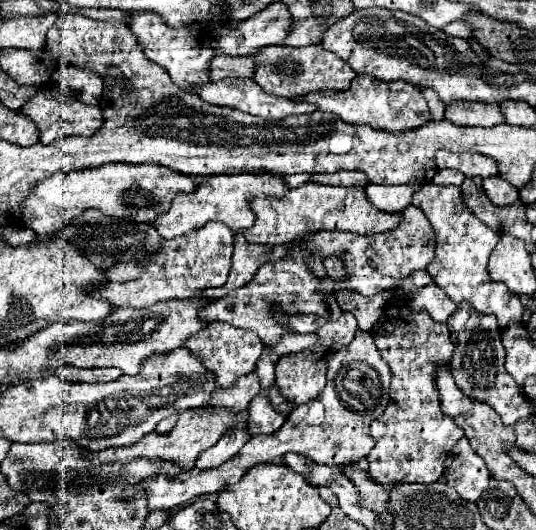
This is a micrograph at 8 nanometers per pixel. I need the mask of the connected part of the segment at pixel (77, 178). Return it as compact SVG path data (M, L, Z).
M111 163L95 169L73 171L69 175L55 173L37 183L23 203L23 223L35 233L53 233L63 229L81 209L101 209L105 215L129 217L133 221L153 223L163 211L171 207L171 199L179 191L195 191L195 181L189 175L171 171L159 165Z

